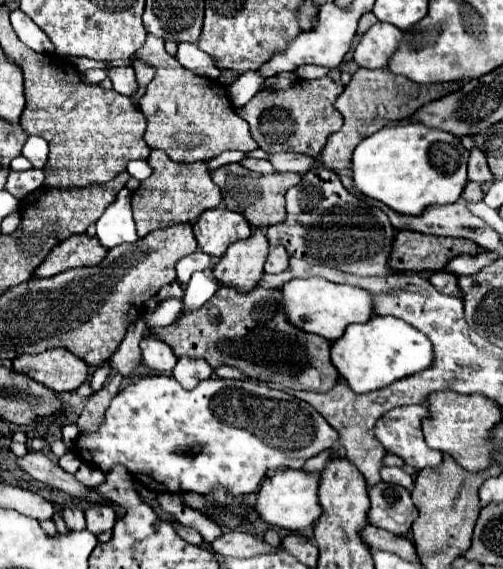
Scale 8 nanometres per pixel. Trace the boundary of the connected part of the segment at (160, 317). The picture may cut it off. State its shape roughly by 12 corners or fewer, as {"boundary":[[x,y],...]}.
{"boundary":[[178,297],[160,301],[144,315],[146,327],[170,325],[182,311]]}

